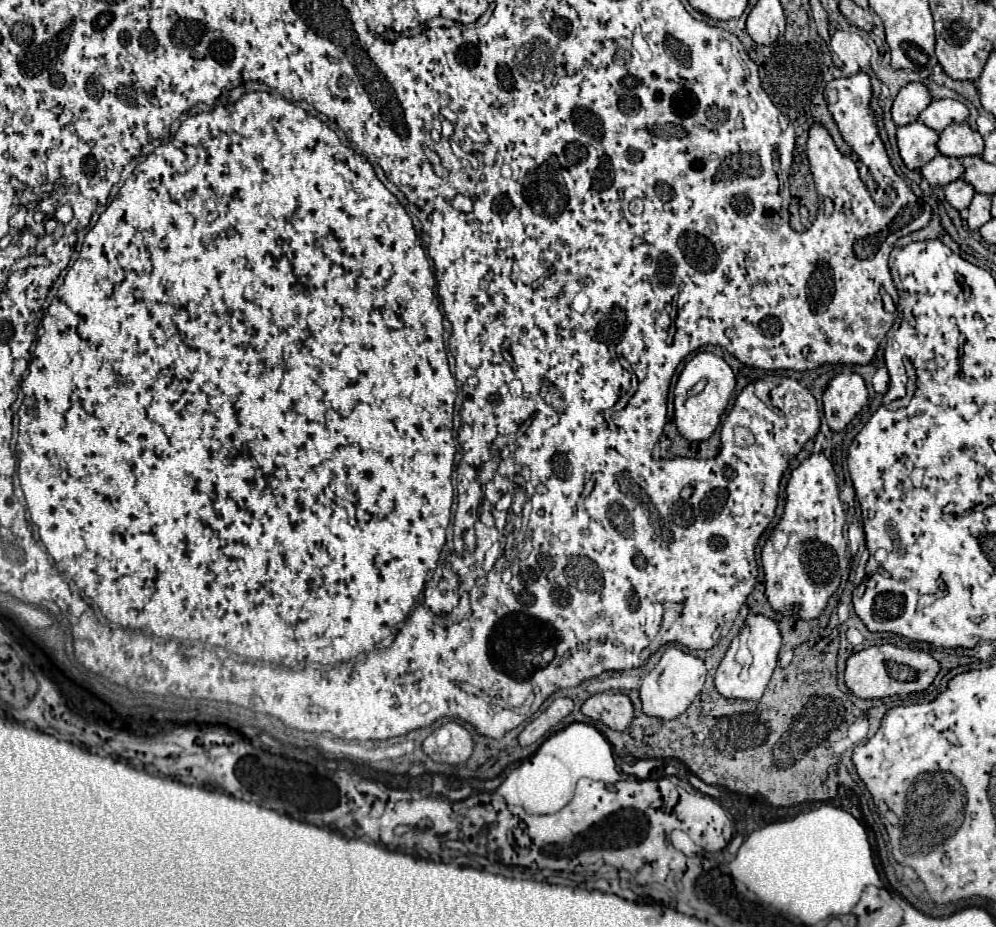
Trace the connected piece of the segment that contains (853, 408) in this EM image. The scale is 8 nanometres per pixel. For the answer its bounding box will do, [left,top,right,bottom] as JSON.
[823,372,867,432]

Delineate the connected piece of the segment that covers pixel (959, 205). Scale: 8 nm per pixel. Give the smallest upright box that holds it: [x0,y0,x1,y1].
[943,178,975,212]

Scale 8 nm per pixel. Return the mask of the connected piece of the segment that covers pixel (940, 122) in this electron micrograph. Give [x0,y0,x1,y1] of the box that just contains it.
[919,100,969,132]

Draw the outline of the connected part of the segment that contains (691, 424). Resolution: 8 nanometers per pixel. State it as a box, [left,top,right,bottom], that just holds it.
[675,352,735,442]

